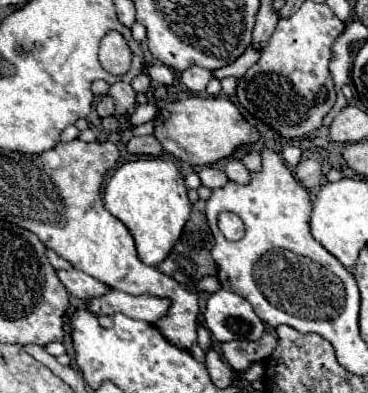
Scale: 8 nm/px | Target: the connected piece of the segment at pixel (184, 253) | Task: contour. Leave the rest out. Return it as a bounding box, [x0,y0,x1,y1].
[157,199,217,289]

